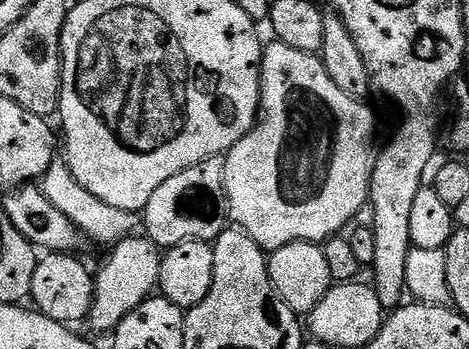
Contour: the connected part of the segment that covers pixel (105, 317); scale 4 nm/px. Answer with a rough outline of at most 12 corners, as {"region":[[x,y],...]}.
{"region":[[120,241],[95,273],[90,325],[111,333],[157,291],[161,253]]}

